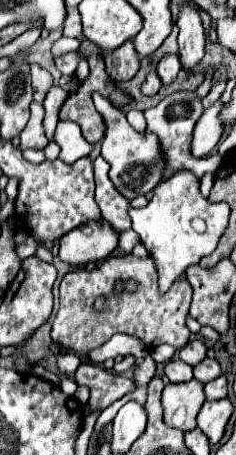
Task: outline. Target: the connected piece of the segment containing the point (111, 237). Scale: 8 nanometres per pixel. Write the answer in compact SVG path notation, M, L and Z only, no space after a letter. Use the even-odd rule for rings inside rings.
M91 222L87 226L79 226L71 232L67 232L65 236L61 236L61 240L59 240L59 258L63 262L71 264L71 266L85 266L87 262L105 260L117 248L117 240L119 240L119 234L107 222L103 222L101 226L97 222Z

